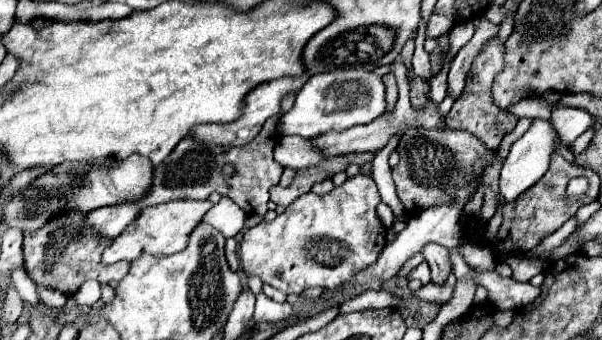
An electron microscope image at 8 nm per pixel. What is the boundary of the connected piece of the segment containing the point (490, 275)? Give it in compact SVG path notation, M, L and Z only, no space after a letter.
M477 272L475 276L479 286L489 290L489 298L501 310L517 310L531 304L541 290L529 282L517 282L513 278L501 278L497 272Z

